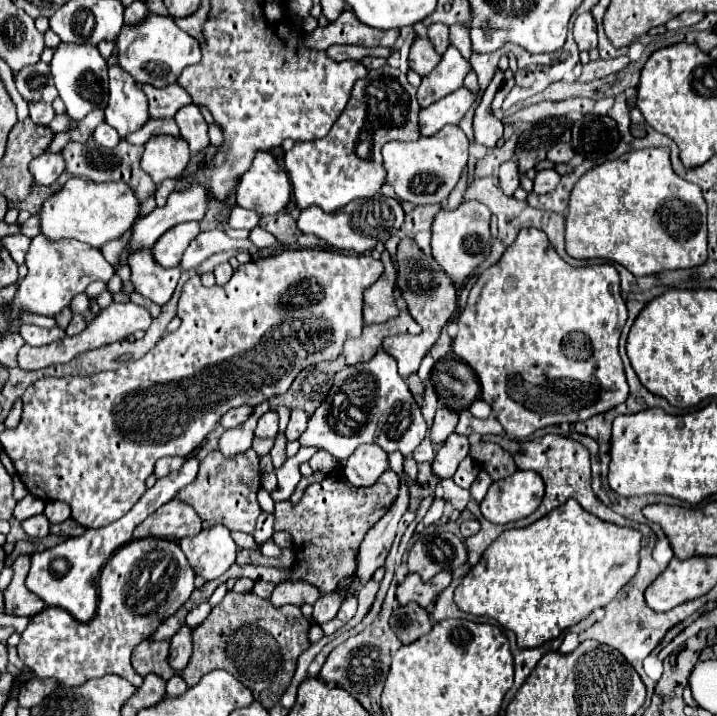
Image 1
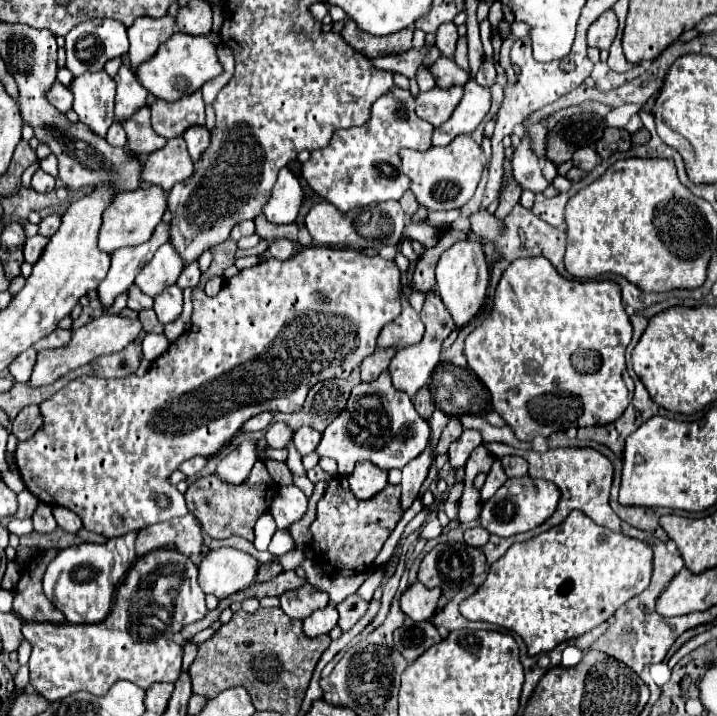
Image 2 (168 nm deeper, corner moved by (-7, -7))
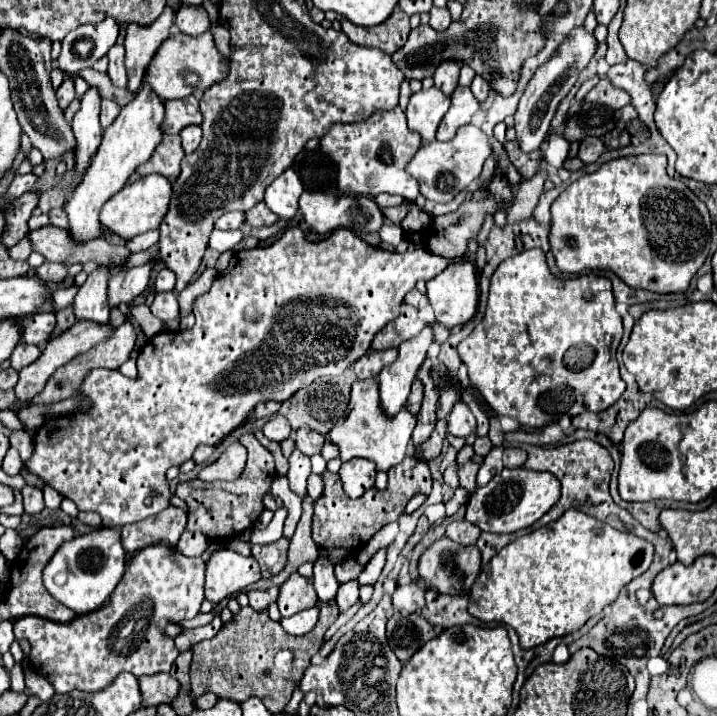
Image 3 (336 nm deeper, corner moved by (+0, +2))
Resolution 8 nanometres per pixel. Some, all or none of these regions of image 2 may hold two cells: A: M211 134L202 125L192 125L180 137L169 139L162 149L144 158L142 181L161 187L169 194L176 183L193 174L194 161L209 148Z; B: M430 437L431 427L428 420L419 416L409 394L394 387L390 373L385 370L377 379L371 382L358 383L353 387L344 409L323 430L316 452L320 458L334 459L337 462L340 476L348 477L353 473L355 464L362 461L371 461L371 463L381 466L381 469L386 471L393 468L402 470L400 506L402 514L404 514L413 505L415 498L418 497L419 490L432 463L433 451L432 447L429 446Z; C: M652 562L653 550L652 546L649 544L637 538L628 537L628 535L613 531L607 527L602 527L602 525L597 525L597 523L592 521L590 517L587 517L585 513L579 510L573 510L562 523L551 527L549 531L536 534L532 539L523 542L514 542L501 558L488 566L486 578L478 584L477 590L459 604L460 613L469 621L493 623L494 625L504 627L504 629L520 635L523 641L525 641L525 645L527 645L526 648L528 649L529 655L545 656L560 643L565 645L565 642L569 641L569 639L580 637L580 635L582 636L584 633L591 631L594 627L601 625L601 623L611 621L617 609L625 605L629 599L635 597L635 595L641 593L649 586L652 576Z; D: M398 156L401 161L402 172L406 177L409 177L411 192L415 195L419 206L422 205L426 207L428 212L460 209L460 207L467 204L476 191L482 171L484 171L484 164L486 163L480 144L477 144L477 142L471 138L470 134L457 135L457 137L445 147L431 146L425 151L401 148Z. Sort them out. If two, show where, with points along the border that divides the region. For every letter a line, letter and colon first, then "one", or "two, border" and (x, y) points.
A: two, border (182, 135), (188, 155), (193, 162)
B: two, border (428, 445), (415, 457), (402, 470)
C: one
D: one

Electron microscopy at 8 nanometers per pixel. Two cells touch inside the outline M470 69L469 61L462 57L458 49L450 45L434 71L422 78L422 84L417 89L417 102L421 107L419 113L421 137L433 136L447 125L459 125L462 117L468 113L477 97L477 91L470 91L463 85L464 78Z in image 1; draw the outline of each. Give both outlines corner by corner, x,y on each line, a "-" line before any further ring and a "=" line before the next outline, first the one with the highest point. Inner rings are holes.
453,45
448,46
442,61
433,72
422,78
422,84
417,89
417,102
421,109
461,88
470,69
469,61
462,57
459,50
=
462,85
445,98
420,109
419,128
421,137
433,136
447,125
459,125
462,117
476,100
477,91
470,91

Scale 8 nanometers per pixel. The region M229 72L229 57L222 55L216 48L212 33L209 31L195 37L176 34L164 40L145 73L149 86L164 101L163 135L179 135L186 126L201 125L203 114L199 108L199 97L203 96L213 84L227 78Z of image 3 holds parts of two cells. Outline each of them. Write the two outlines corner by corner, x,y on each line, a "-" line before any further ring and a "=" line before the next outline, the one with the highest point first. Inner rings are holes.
206,31
195,37
181,33
162,42
157,55
153,56
146,68
145,79
163,101
179,100
187,96
199,99
213,84
227,78
229,72
229,57
222,55
216,48
212,33
=
194,96
164,101
164,107
163,135
179,135
186,126
202,124
203,114
199,108
199,99

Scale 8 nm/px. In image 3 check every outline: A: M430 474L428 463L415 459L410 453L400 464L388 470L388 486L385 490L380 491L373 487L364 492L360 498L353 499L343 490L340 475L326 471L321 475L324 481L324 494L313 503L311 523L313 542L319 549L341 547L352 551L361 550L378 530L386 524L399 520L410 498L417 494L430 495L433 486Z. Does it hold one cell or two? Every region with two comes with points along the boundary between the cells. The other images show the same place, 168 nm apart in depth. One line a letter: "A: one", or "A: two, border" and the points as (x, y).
A: one

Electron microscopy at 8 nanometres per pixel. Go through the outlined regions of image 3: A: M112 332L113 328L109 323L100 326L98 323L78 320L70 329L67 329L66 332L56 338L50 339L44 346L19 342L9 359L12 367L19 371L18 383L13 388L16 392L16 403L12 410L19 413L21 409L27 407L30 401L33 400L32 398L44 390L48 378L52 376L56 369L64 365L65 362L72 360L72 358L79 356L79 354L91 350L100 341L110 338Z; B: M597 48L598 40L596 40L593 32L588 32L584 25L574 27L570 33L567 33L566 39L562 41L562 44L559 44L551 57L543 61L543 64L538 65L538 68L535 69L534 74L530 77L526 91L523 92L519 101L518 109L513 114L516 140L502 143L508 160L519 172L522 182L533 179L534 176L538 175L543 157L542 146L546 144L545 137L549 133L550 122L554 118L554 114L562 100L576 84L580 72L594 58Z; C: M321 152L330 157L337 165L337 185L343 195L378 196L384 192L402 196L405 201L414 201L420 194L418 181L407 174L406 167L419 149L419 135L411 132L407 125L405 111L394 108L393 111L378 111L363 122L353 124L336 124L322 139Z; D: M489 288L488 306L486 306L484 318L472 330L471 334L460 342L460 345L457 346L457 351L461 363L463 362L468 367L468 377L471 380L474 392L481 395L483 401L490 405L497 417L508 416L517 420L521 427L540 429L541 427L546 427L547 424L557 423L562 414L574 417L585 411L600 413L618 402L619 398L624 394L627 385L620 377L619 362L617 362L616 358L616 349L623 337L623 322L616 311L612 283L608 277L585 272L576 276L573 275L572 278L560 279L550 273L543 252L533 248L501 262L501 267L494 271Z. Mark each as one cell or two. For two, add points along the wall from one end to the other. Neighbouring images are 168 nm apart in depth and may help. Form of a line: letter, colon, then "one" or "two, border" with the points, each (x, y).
A: two, border (43, 346), (41, 353), (34, 361), (18, 370)
B: two, border (516, 140), (524, 151), (541, 147)
C: one
D: one

